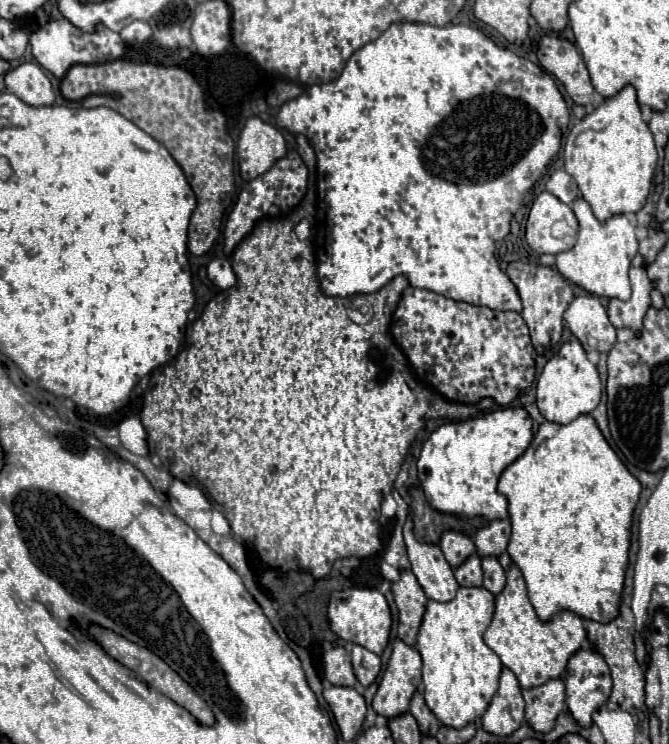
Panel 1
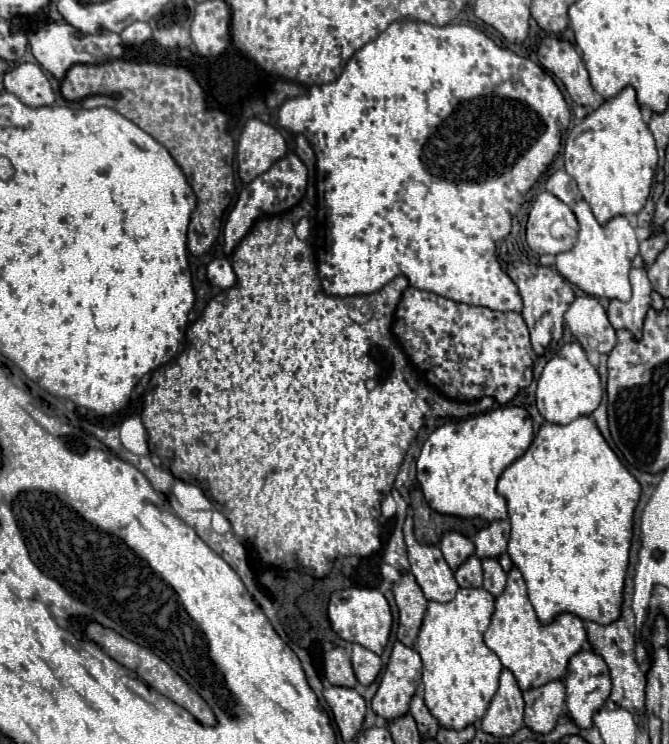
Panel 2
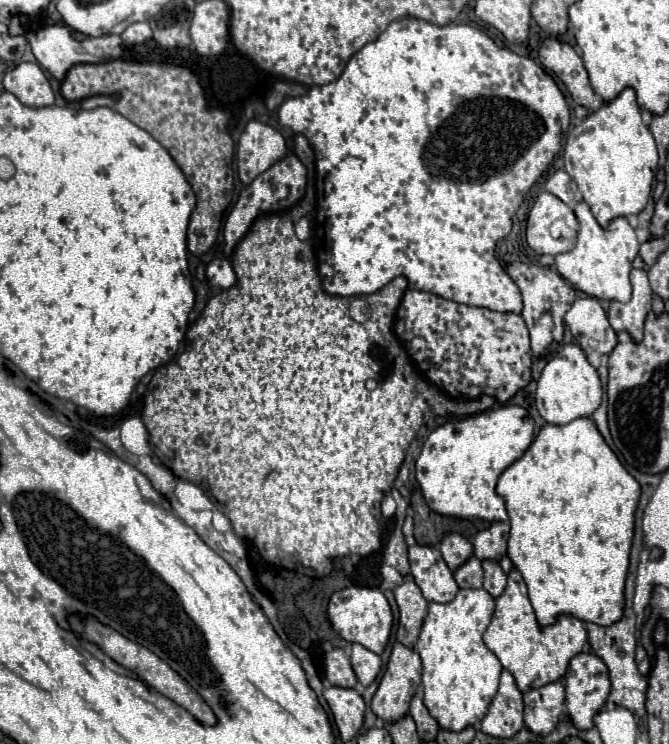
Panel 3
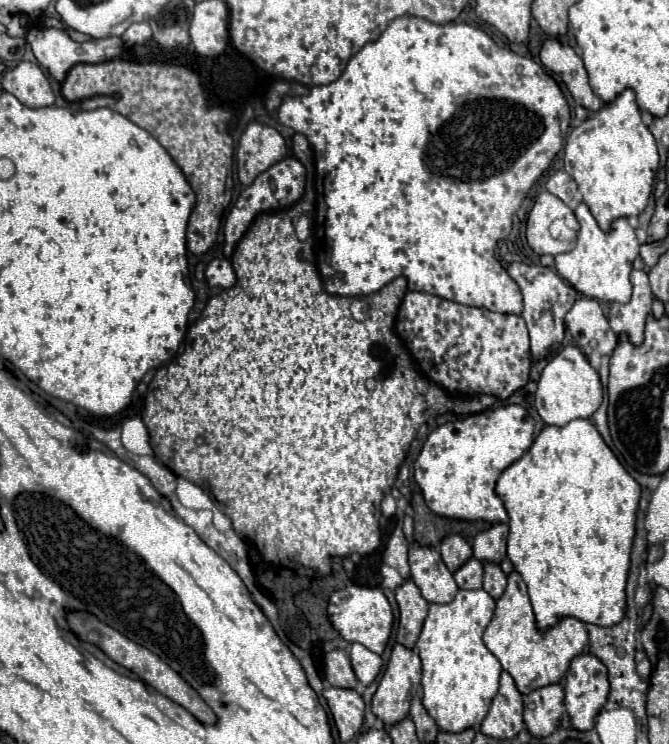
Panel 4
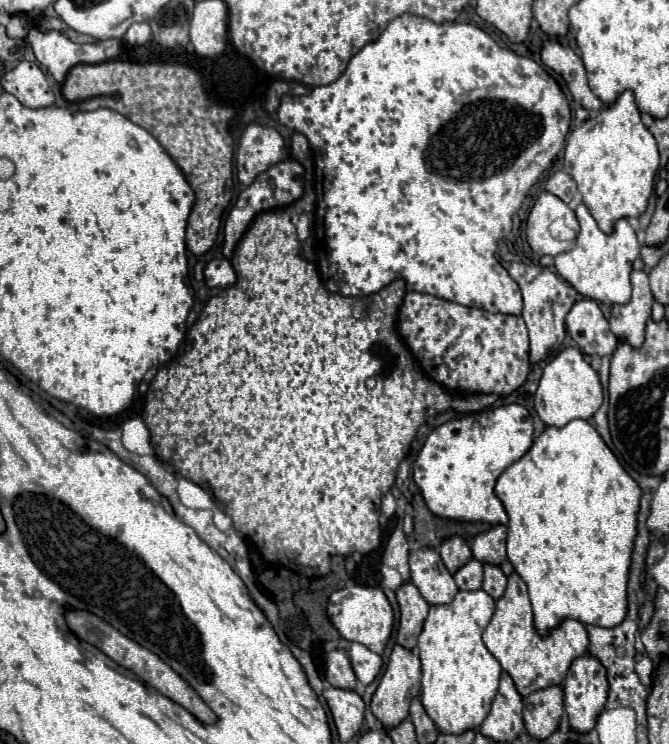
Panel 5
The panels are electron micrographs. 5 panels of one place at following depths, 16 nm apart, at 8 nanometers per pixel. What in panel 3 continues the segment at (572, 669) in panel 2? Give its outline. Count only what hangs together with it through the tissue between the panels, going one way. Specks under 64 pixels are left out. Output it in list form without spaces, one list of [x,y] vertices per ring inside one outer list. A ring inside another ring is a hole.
[[[580,652],[570,660],[564,686],[570,720],[578,728],[592,728],[592,716],[610,694],[610,676],[604,660],[592,652]]]

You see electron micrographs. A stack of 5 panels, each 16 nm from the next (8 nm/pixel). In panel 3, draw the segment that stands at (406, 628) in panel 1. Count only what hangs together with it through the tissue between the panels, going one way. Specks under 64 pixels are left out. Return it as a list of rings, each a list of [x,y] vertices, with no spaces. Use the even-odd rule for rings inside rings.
[[[408,574],[402,578],[398,586],[394,586],[396,604],[400,610],[400,626],[398,626],[398,642],[408,648],[414,648],[422,620],[428,610],[428,600],[422,596],[422,590],[414,582],[414,576]]]

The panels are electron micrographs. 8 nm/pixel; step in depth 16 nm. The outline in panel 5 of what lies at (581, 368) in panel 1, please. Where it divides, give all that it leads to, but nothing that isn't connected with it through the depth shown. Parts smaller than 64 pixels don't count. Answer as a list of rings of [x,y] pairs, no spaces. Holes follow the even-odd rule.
[[[564,348],[554,360],[548,362],[548,366],[542,372],[542,378],[538,382],[536,390],[536,412],[542,418],[546,426],[566,426],[570,420],[582,418],[590,420],[592,414],[602,404],[602,384],[598,378],[598,372],[584,360],[584,354],[578,348]]]

